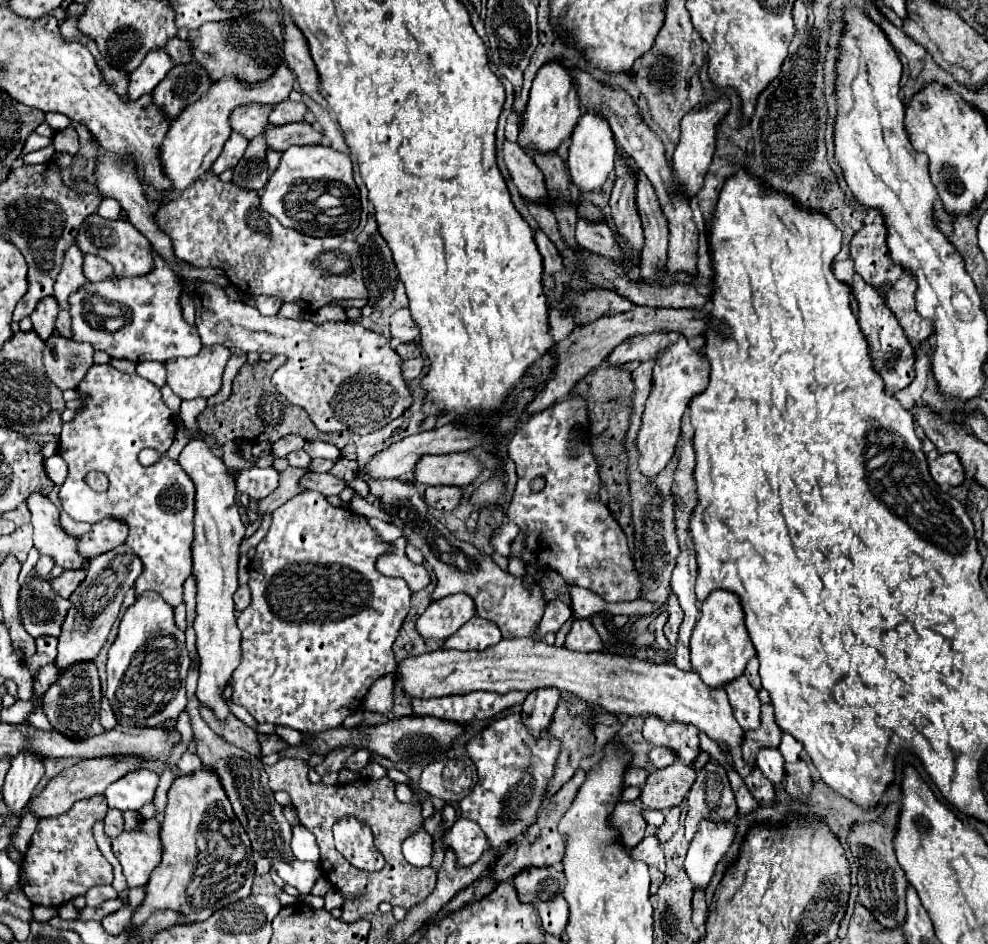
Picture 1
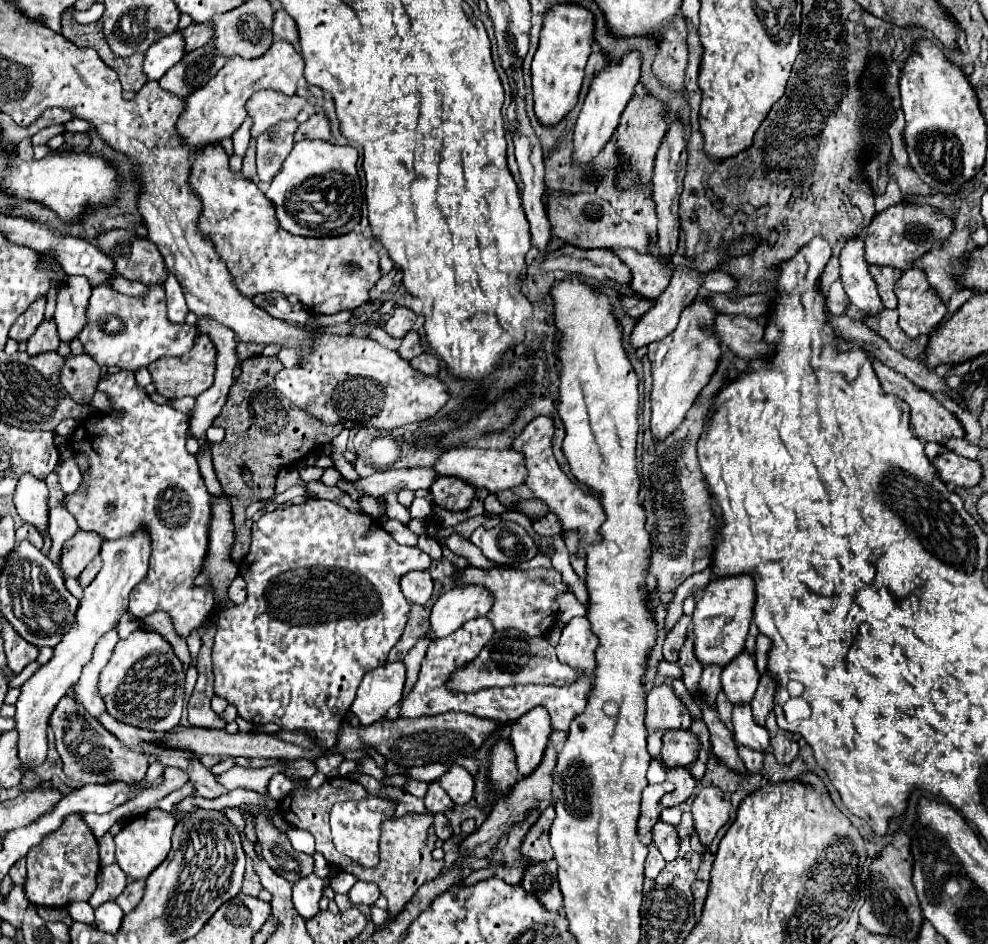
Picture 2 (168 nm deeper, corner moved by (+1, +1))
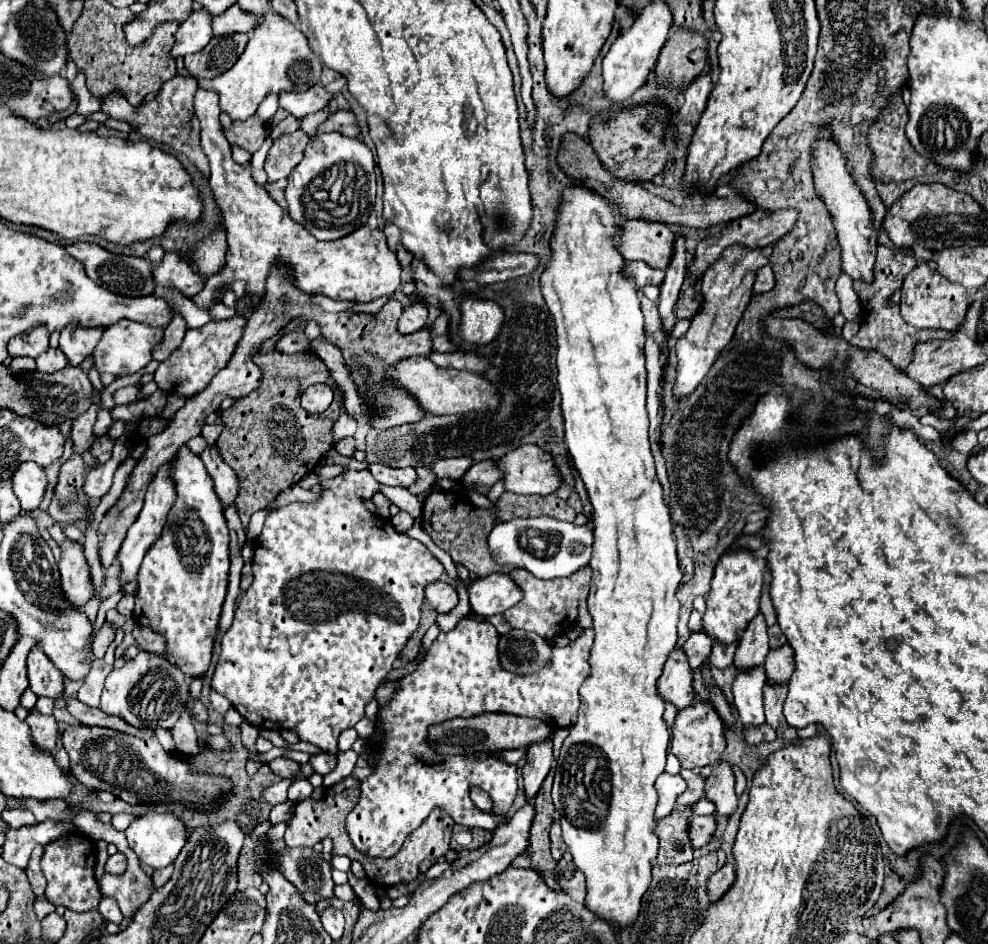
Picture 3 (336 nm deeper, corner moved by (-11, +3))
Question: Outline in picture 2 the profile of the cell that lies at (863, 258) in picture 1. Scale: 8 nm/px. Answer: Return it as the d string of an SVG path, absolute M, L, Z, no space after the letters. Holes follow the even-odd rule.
M901 203L885 209L883 213L877 213L873 221L867 227L865 233L865 261L869 265L883 265L893 267L899 271L907 271L913 267L913 261L925 255L933 245L947 239L951 233L953 223L943 213L937 213L929 205L913 205L913 203Z

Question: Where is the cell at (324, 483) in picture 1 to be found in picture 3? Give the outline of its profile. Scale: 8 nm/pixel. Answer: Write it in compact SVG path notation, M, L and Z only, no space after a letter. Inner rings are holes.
M461 455L461 457L455 457L455 459L435 461L431 465L431 469L435 471L437 477L447 477L447 479L457 481L457 479L461 479L467 473L467 469L471 467L471 463L473 463L473 459L469 455Z

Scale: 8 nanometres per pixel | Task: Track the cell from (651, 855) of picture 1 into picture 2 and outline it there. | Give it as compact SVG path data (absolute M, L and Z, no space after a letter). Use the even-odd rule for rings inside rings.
M659 821L651 829L651 843L661 851L665 861L673 861L677 857L677 841L679 841L679 837L675 837L673 825Z

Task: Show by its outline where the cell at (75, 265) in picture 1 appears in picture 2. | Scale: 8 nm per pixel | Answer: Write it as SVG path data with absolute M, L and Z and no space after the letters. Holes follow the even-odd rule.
M71 275L57 289L57 309L55 323L61 341L71 341L85 327L83 311L91 297L91 283L87 277Z

